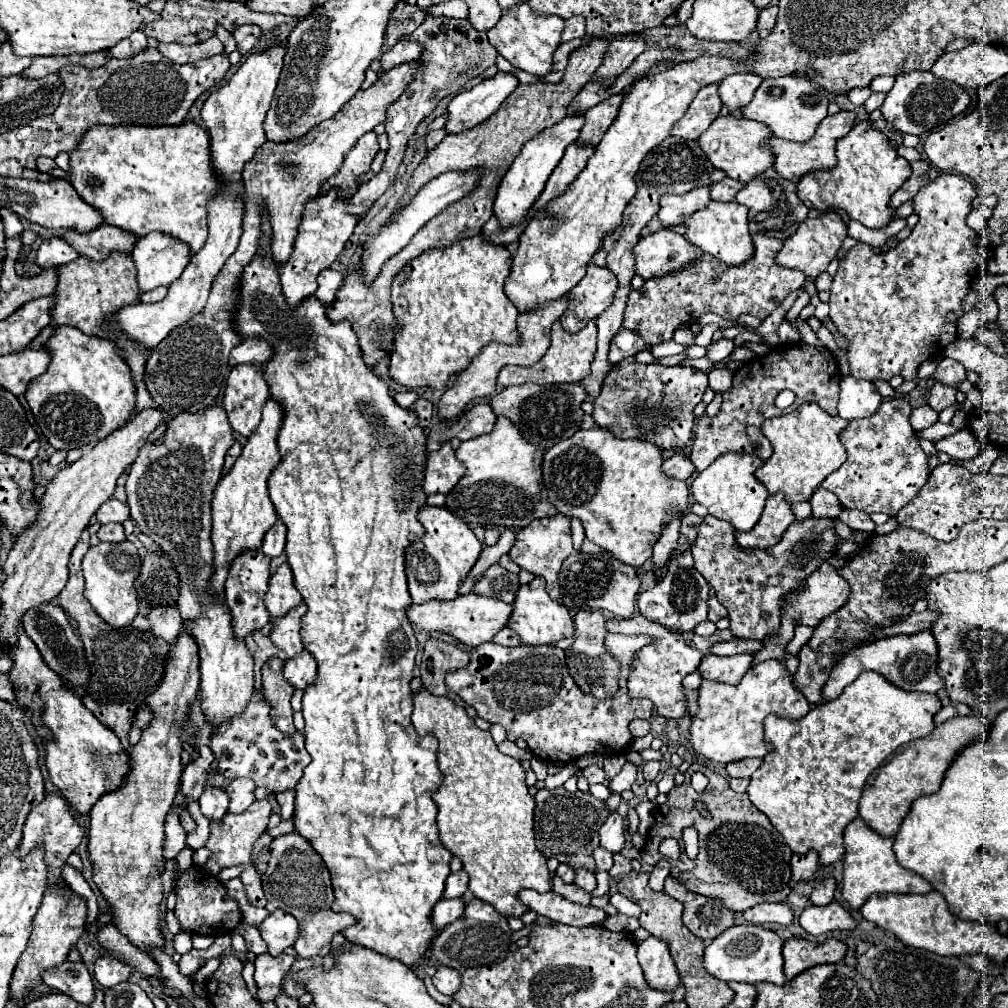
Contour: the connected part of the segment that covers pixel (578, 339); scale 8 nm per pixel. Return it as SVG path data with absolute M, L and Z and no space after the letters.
M558 321L552 325L552 343L546 351L546 355L530 365L530 367L518 367L518 365L506 365L502 367L498 375L498 385L524 385L524 383L536 383L536 385L556 385L556 383L578 383L580 379L590 375L590 363L596 351L596 321L590 321L582 331L568 333Z

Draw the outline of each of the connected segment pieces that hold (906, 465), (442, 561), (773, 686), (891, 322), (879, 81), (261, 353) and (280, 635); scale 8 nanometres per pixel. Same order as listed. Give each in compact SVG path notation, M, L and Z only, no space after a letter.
M900 397L884 399L874 415L850 421L840 433L848 459L838 471L824 479L822 487L832 491L840 499L842 507L860 509L864 513L880 511L886 515L896 515L926 483L930 475L928 457L918 445L916 431L908 423L910 411L912 407Z
M424 505L418 513L426 533L406 547L406 577L412 603L426 603L428 599L454 599L460 583L464 583L468 571L476 563L482 545L472 529L446 507Z
M768 659L764 663L754 665L744 679L738 685L730 683L720 683L720 681L702 681L698 689L698 713L692 717L690 723L690 743L696 753L718 761L718 763L730 763L738 759L748 759L748 757L764 757L768 753L768 747L764 743L764 719L770 713L778 713L786 719L798 719L806 715L810 709L808 699L800 689L794 687L792 683L792 673L780 659Z
M942 171L938 179L924 185L912 199L918 223L904 241L886 253L874 253L870 245L856 245L840 261L830 289L830 317L838 333L848 341L852 377L888 381L894 375L902 375L906 381L916 379L920 365L930 357L942 355L944 347L956 339L956 321L962 317L960 303L968 291L978 289L980 299L984 299L998 287L994 275L986 279L978 273L976 281L976 271L980 271L986 251L980 247L980 235L966 223L974 197L976 189L966 177Z
M876 77L872 83L870 83L870 89L872 93L888 93L894 85L894 79L892 77Z
M248 339L248 341L242 341L240 345L236 345L232 351L230 351L230 367L236 367L240 363L266 363L268 357L272 355L270 347L266 343L262 343L262 339Z
M304 603L292 607L286 615L272 619L272 631L270 631L270 639L272 643L288 657L294 657L296 653L300 653L304 649L302 645L302 637L300 637L300 617L304 615L306 607Z

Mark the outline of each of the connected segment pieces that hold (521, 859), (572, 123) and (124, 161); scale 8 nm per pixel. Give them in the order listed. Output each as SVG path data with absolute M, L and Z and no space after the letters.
M424 687L414 691L414 713L412 723L420 735L434 733L438 737L438 769L444 777L442 785L434 791L432 799L438 805L438 835L444 847L462 861L462 869L470 877L468 889L474 897L494 905L496 911L502 915L516 915L520 917L528 909L516 899L520 889L536 889L540 893L550 891L550 871L546 867L546 857L536 851L534 845L534 797L528 793L524 781L524 769L520 761L506 757L498 751L498 745L492 741L490 731L482 731L474 725L474 721L466 715L462 707L458 707L448 697L438 697L428 693Z
M566 115L562 121L554 123L550 129L540 131L536 137L532 137L522 147L520 155L514 159L512 167L504 175L504 179L498 187L496 201L494 201L494 215L498 217L500 225L516 225L518 221L522 221L528 215L528 209L542 193L546 179L550 177L550 173L554 171L558 161L562 159L566 147L578 139L578 133L582 127L584 127L584 115Z
M182 123L172 127L96 127L88 129L80 147L70 153L72 171L70 183L78 195L98 209L108 225L126 229L134 237L146 237L152 231L172 235L174 239L190 247L190 255L196 255L208 237L208 209L206 203L222 189L222 181L216 175L210 155L210 137L196 123Z

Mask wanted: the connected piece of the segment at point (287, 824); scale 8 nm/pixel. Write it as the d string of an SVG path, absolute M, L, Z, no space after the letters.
M293 818L288 821L282 821L277 827L275 828L268 828L265 833L269 834L273 838L277 838L281 835L293 832L294 828L294 820Z

